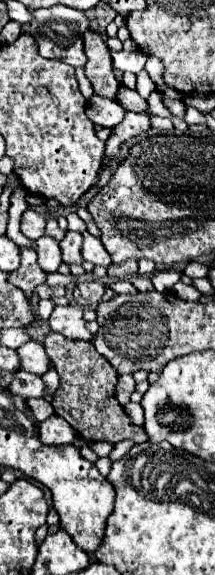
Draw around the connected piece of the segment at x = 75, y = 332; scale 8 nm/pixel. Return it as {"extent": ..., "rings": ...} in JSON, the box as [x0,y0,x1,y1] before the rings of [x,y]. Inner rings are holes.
{"extent":[48,304,94,340],"rings":[[[74,304],[54,306],[48,324],[52,332],[58,332],[70,340],[92,340],[94,338],[86,328],[86,320],[82,318],[82,308]]]}

